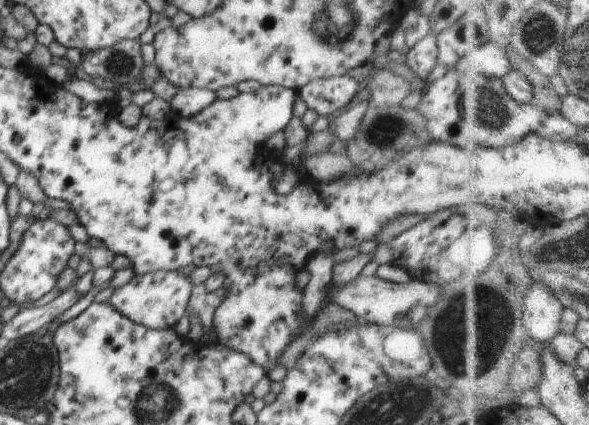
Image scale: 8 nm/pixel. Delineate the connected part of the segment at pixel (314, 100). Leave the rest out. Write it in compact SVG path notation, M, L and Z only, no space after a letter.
M343 75L306 83L297 91L297 96L319 116L326 116L333 111L342 111L353 97L363 95L363 92L363 84Z

